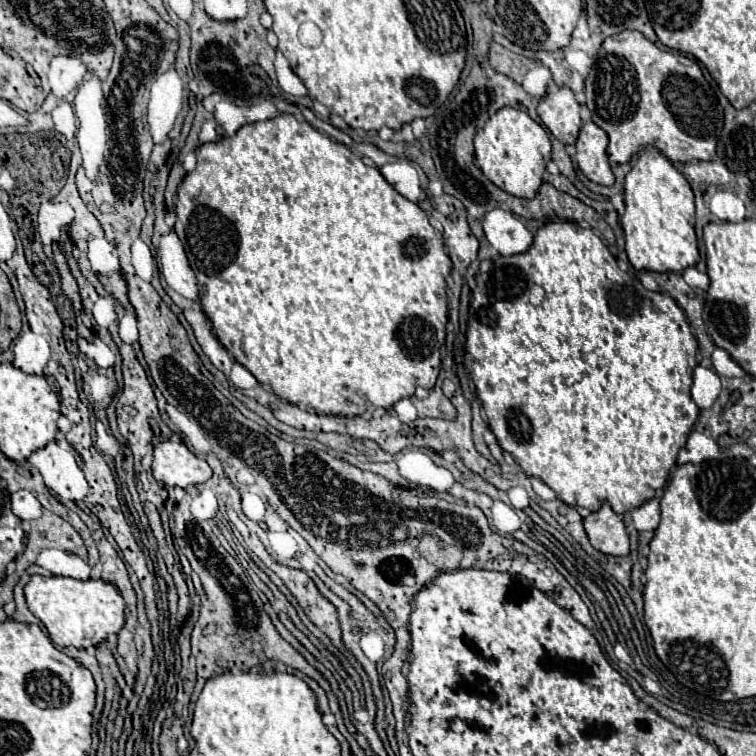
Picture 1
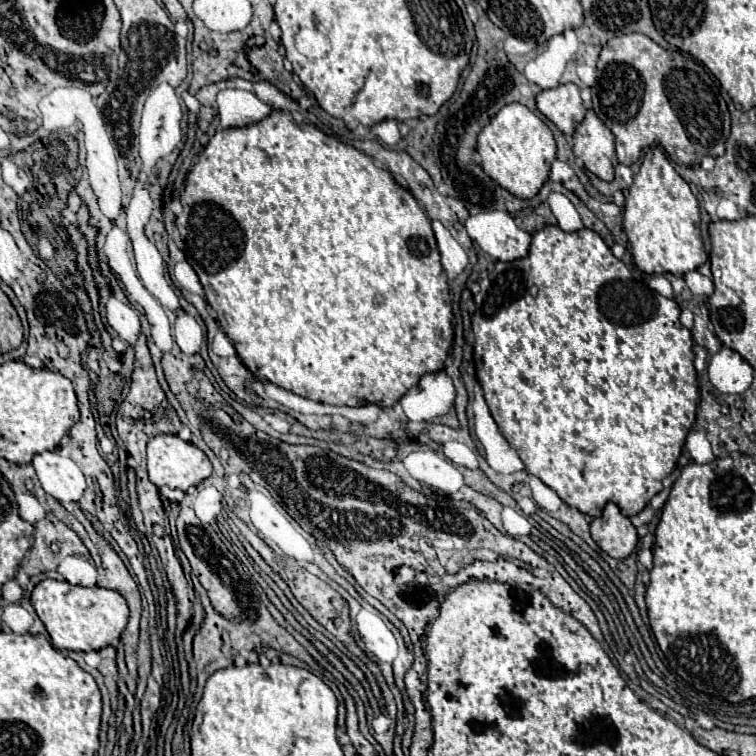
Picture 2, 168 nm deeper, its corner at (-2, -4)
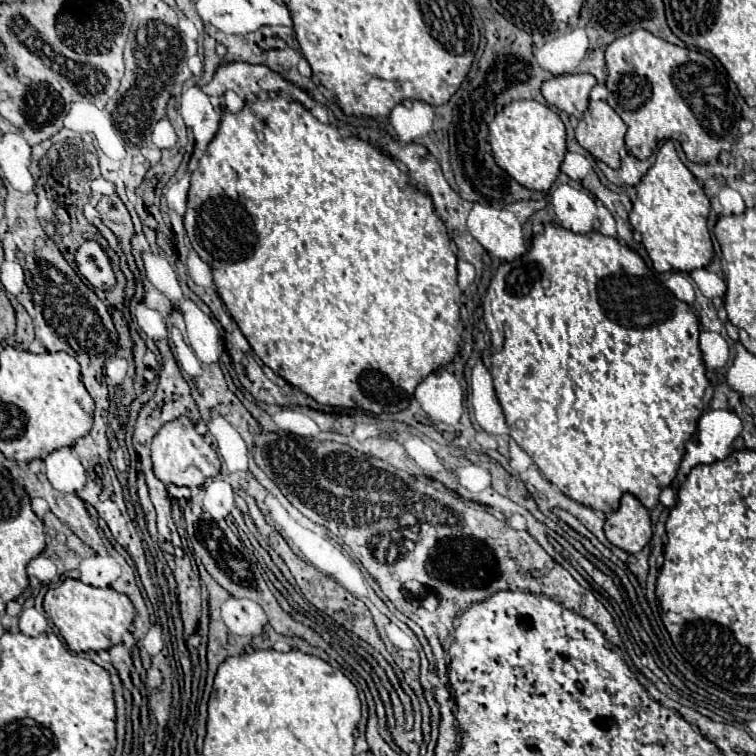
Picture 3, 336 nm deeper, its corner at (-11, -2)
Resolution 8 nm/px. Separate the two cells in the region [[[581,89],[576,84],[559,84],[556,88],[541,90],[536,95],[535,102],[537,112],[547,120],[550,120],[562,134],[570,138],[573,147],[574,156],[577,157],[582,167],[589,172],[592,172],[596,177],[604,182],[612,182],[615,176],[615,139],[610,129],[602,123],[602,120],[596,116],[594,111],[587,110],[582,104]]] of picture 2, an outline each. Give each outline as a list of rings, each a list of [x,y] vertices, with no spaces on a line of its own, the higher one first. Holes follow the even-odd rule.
[[[559,84],[556,88],[541,90],[535,98],[538,114],[550,120],[567,138],[572,137],[588,111],[580,92],[576,84]]]
[[[587,111],[570,140],[574,156],[586,171],[592,172],[604,182],[614,180],[616,160],[614,135],[594,111]]]

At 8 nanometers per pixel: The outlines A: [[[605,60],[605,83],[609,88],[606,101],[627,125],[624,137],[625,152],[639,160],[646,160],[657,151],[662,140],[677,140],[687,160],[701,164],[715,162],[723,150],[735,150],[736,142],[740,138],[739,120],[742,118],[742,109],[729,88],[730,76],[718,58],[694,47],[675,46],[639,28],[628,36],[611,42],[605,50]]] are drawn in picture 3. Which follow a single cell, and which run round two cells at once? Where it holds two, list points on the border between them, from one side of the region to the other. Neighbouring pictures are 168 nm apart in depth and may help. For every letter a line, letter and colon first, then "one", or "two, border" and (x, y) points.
A: one

